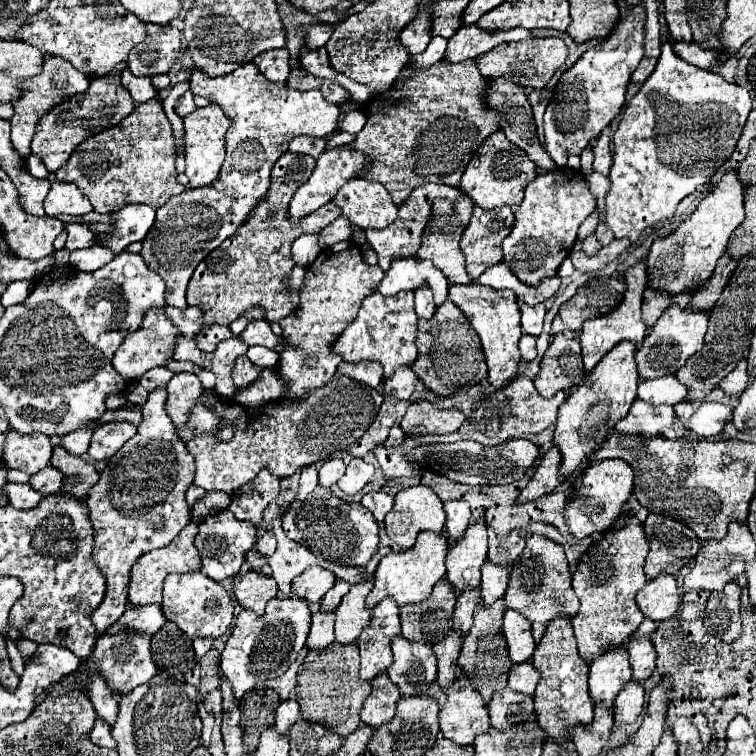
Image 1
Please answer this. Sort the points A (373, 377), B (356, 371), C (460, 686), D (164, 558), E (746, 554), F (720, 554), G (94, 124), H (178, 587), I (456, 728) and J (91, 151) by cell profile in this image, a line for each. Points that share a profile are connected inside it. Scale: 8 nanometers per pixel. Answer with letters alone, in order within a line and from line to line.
A B
C I
D
E F
G
H
J

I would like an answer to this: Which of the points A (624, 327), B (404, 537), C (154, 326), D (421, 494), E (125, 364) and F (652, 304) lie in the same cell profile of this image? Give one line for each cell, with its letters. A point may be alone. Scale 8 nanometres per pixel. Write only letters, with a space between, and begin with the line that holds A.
A
B D
C E
F

